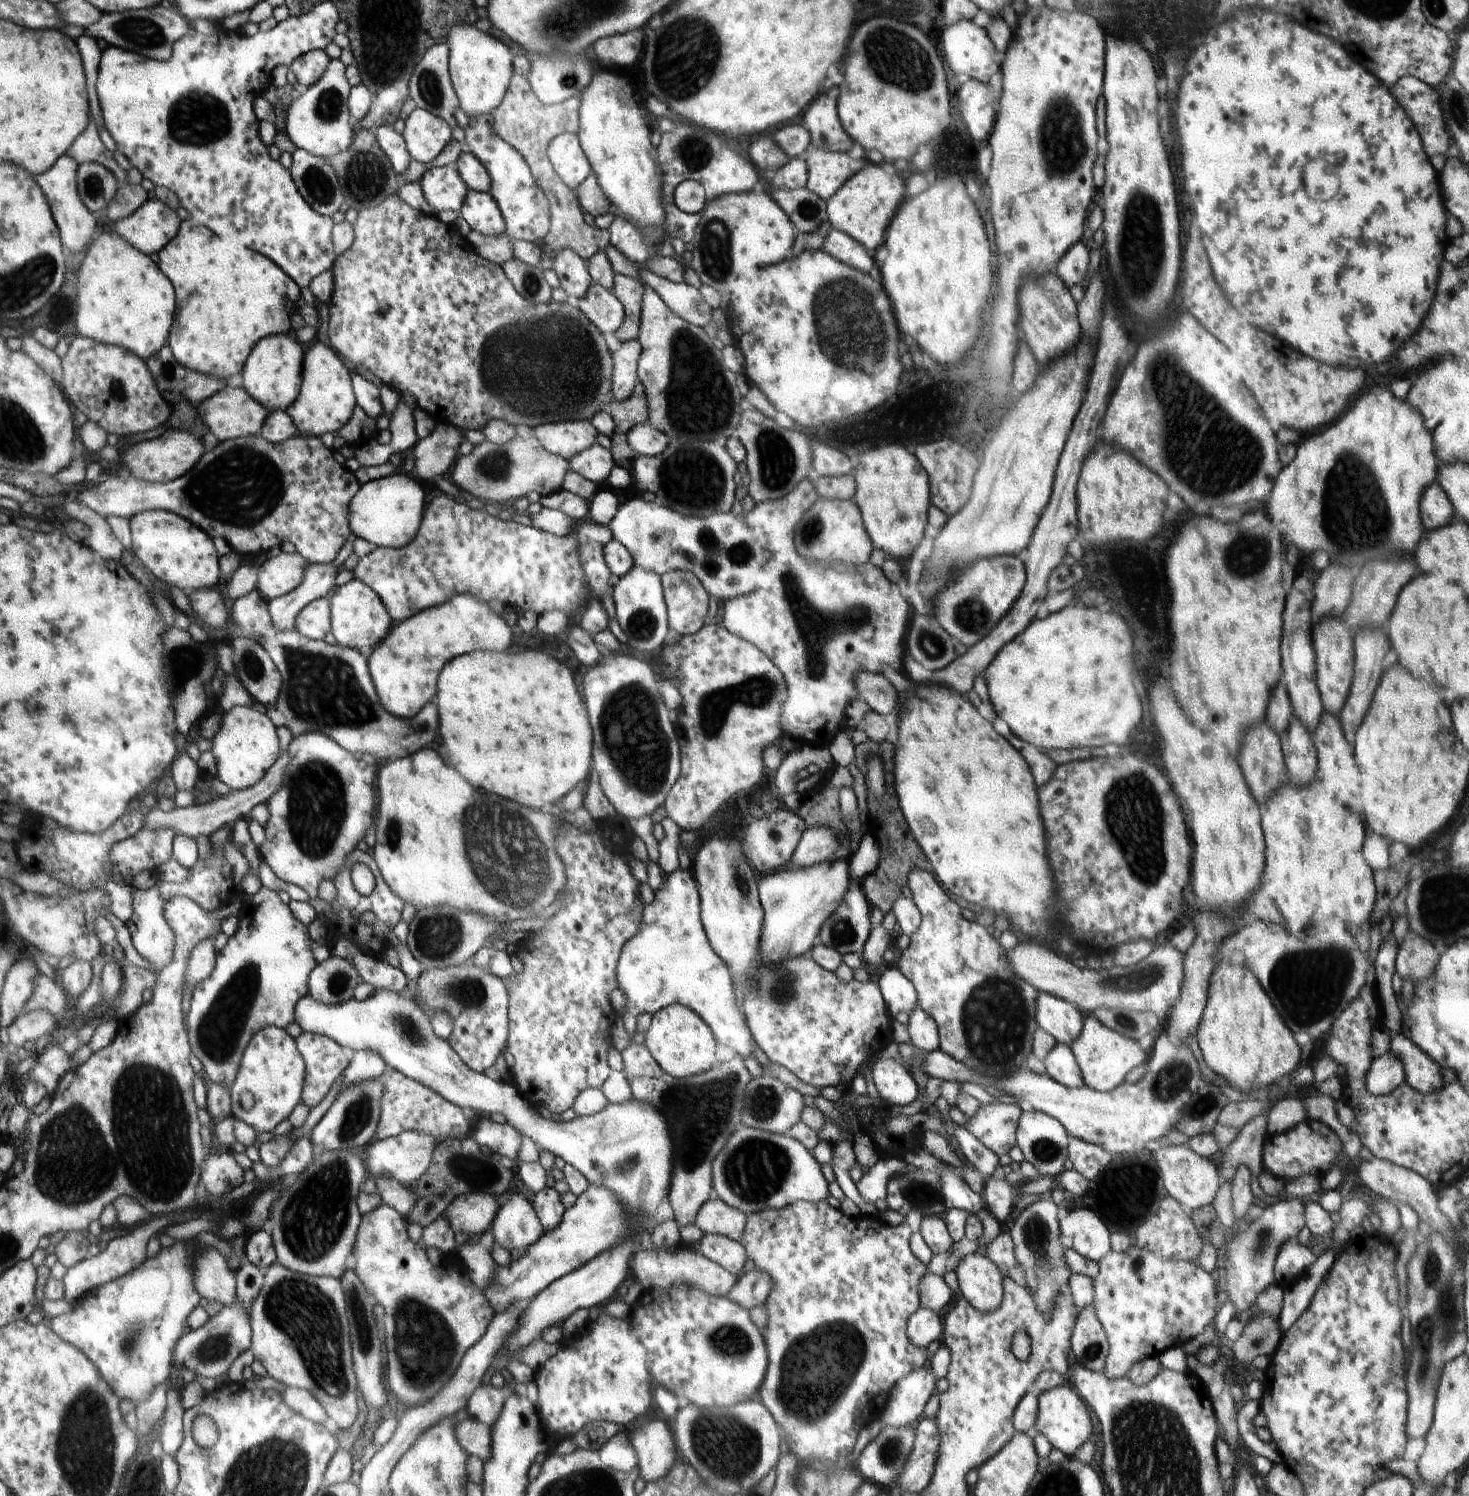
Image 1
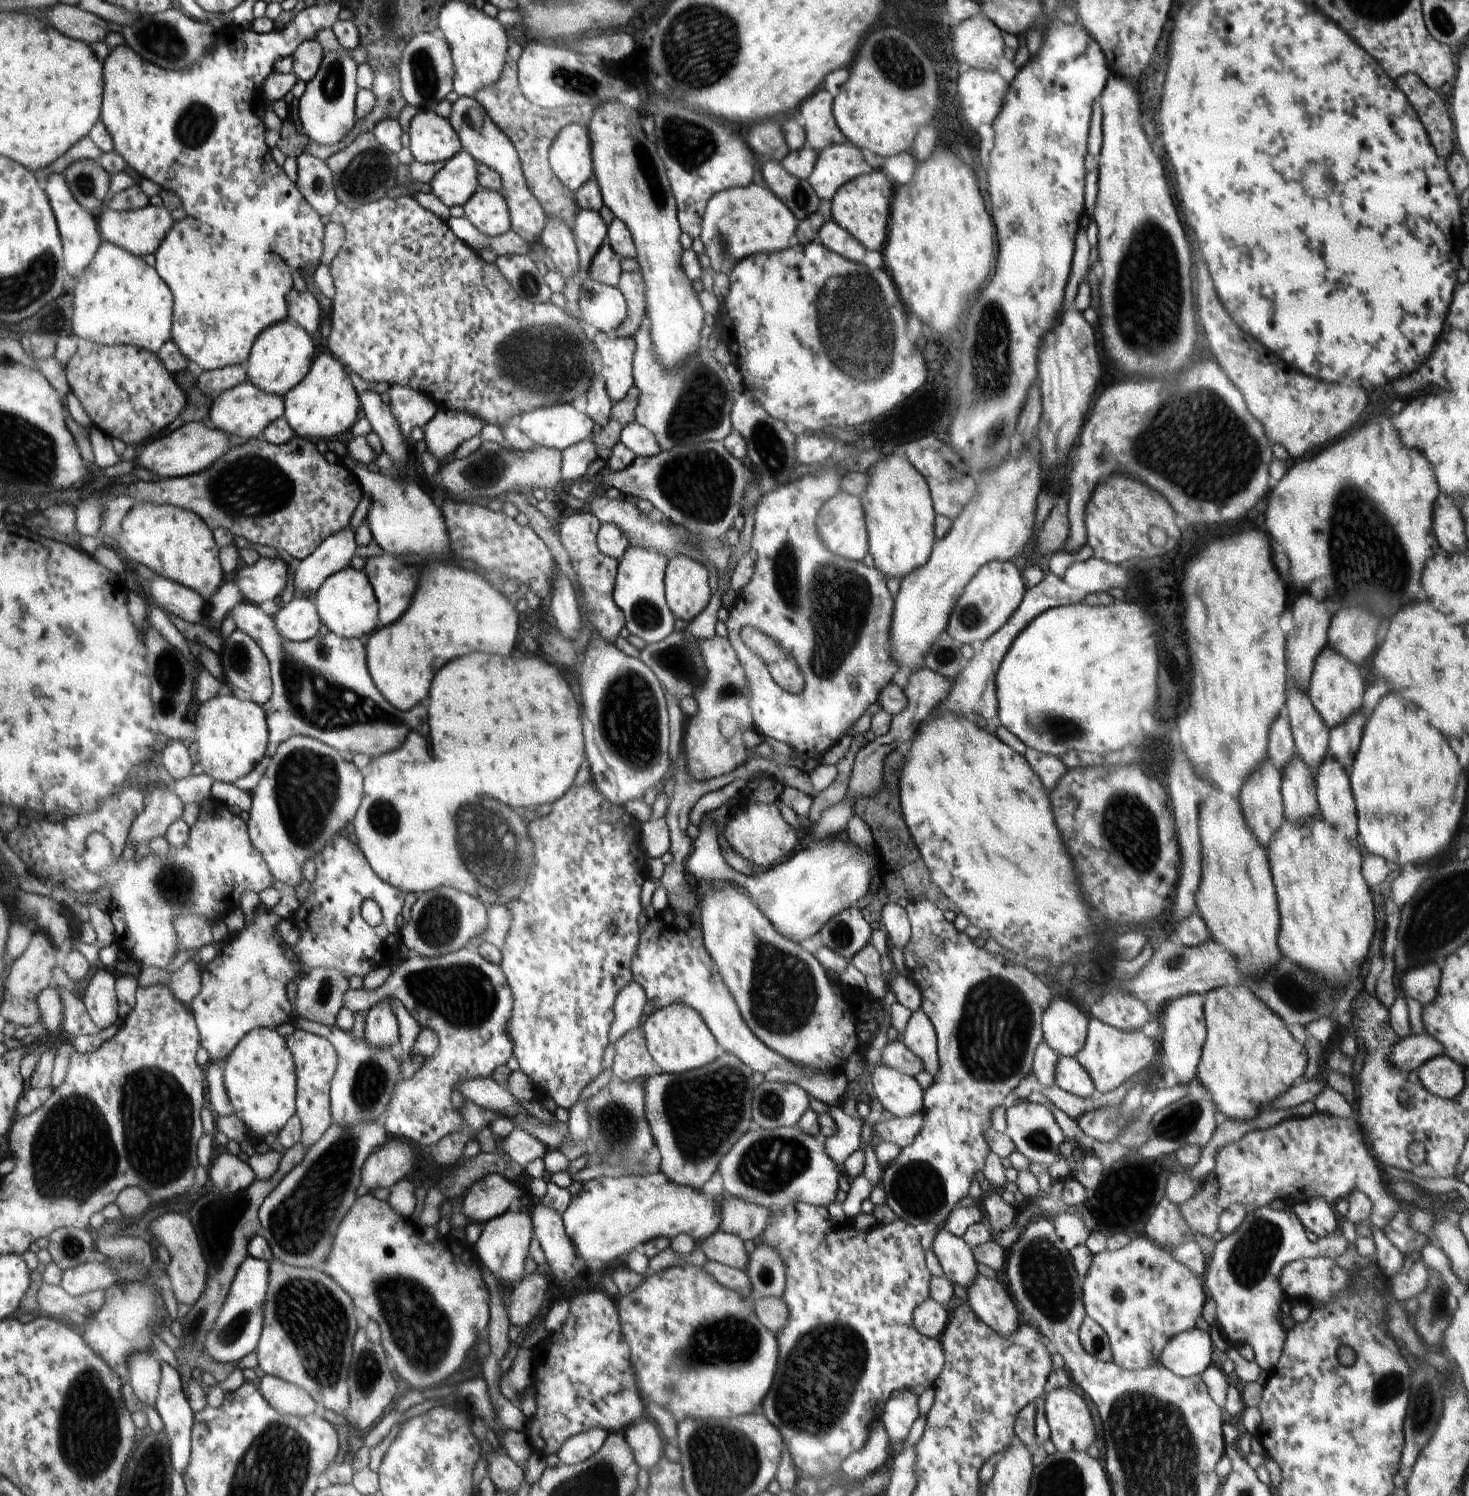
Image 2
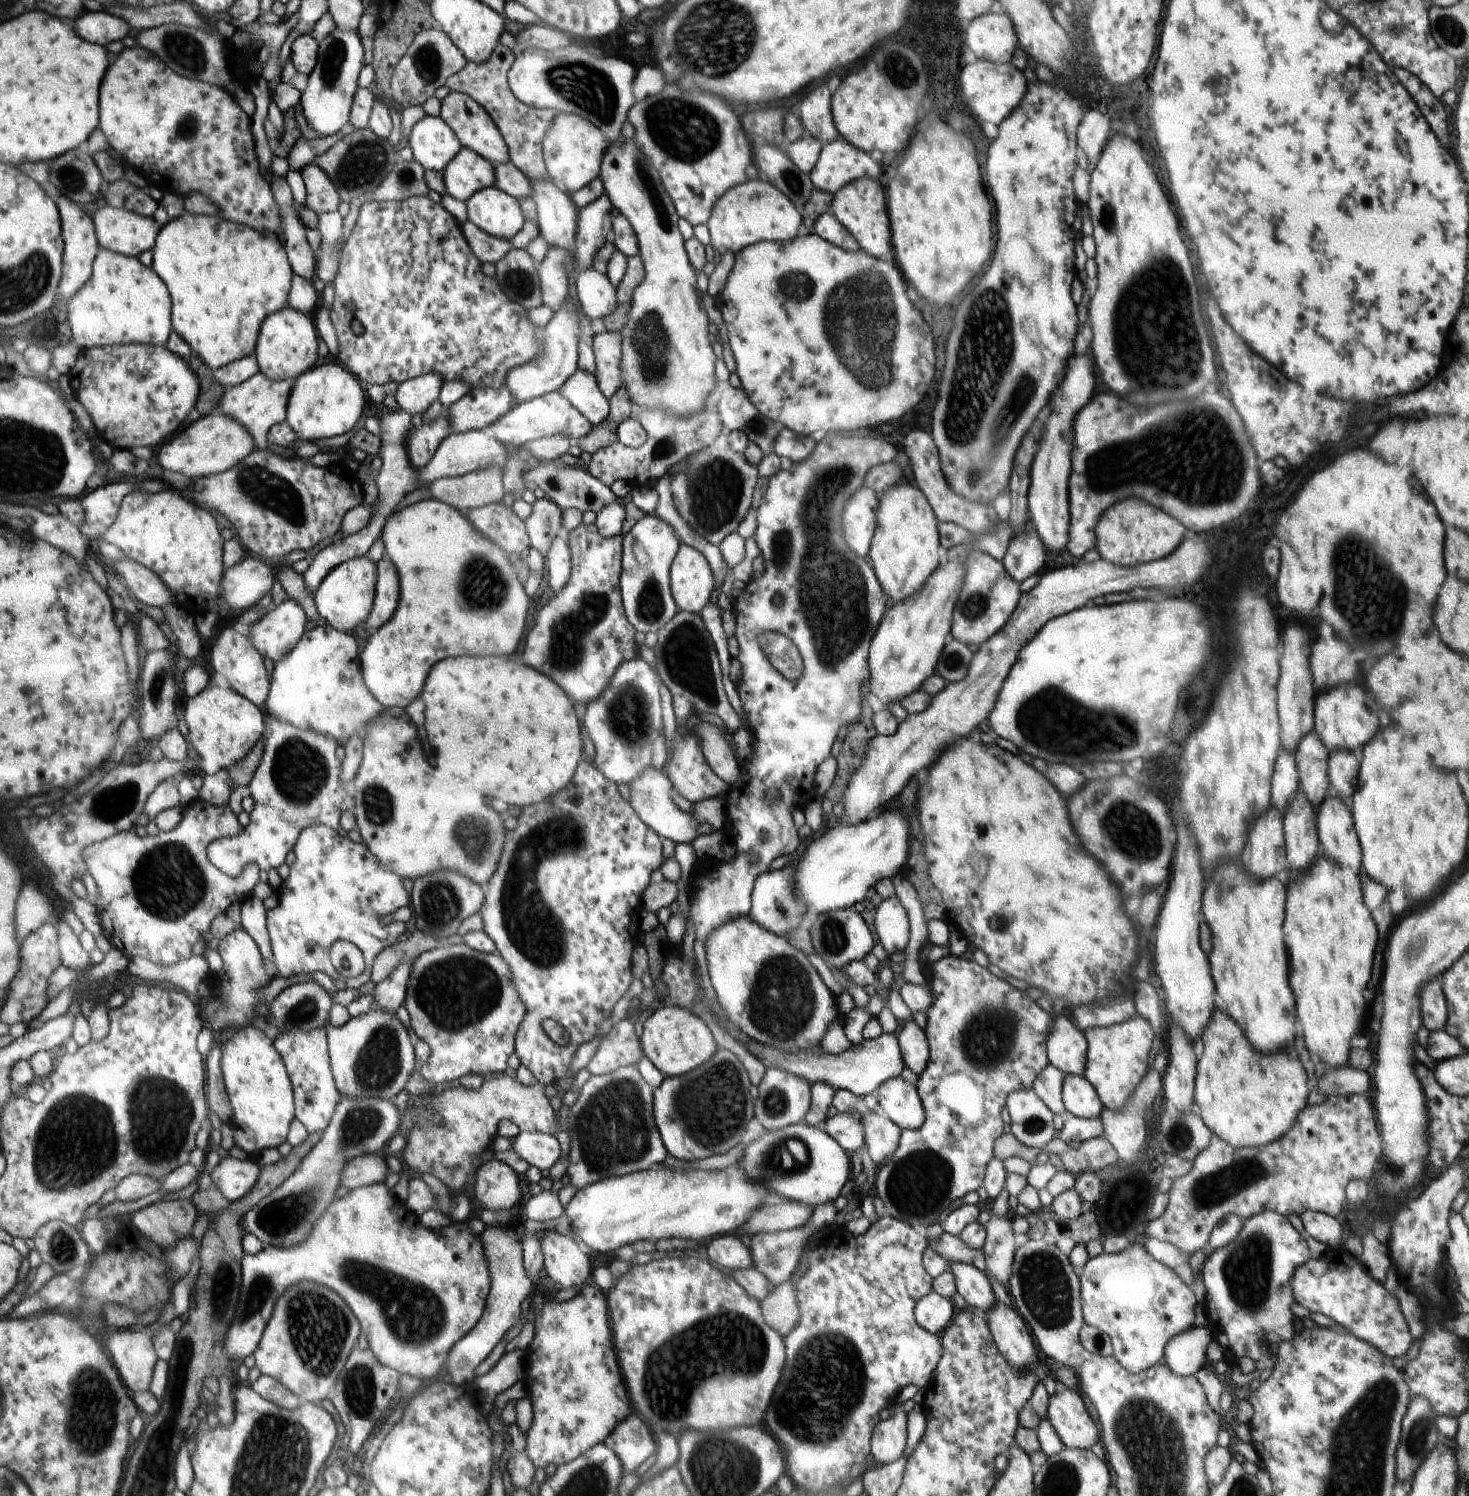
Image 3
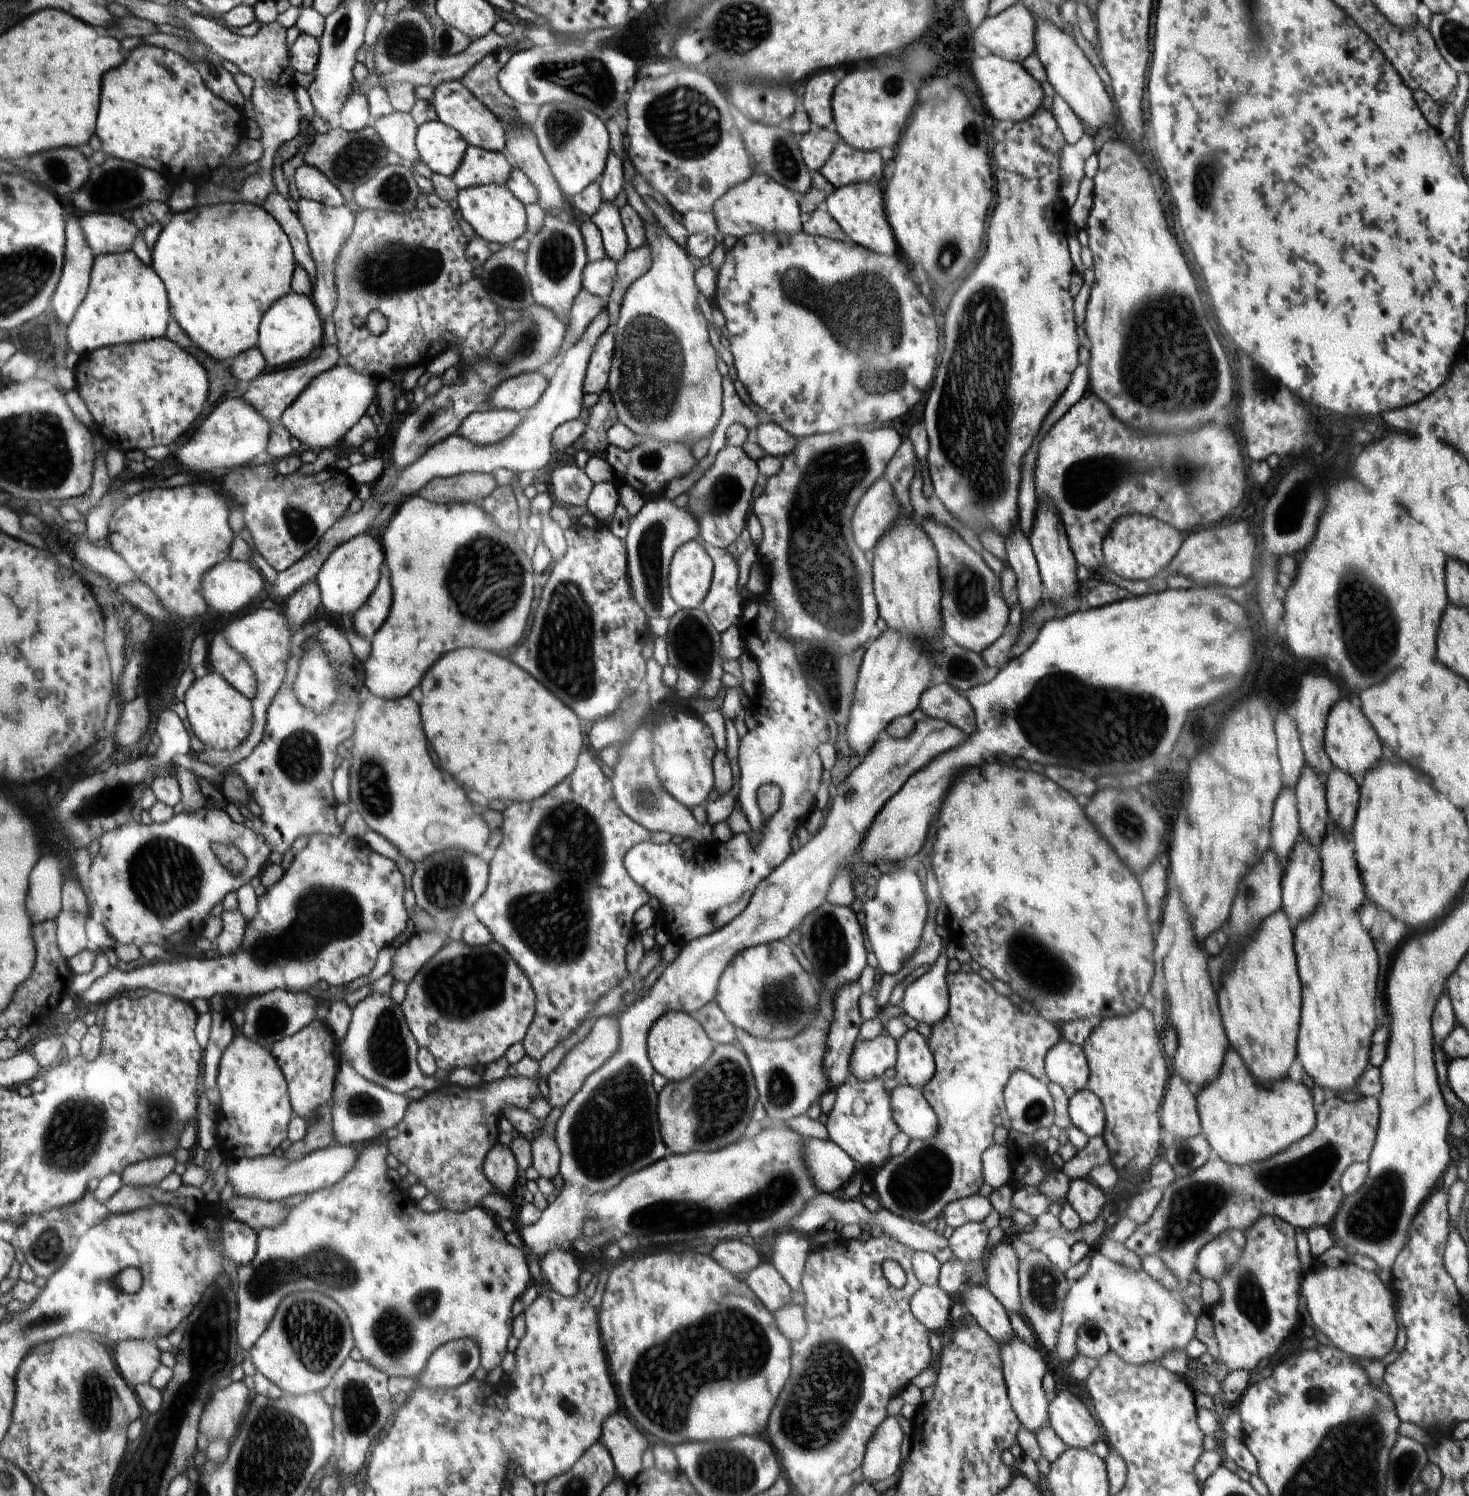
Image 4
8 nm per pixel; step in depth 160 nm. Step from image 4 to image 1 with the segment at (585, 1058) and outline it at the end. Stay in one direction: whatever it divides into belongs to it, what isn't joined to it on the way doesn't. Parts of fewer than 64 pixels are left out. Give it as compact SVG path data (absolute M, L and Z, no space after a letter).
M632 1042L621 1052L621 1055L624 1062L622 1071L626 1076L638 1075L648 1078L660 1078L665 1073L655 1057L646 1048L646 1045L638 1046Z

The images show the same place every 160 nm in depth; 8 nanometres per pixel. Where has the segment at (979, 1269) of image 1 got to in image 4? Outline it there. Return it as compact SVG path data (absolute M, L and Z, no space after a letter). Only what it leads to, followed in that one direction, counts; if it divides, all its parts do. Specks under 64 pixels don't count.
M1014 1335L1003 1346L1003 1372L1007 1382L1008 1400L1011 1400L1021 1427L1036 1434L1040 1428L1044 1428L1049 1423L1048 1414L1050 1414L1049 1408L1052 1401L1043 1387L1043 1378L1047 1373L1045 1359L1036 1348L1032 1348L1018 1335Z

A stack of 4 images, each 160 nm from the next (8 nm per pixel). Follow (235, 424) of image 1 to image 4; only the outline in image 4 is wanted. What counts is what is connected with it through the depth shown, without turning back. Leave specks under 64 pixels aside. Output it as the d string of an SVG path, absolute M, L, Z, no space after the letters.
M326 345L325 348L322 348L321 355L318 358L306 361L305 364L296 364L294 369L280 368L276 369L275 372L260 374L250 383L245 384L248 388L246 388L246 392L241 398L244 398L246 402L250 402L252 408L256 408L256 412L260 412L264 416L264 420L268 420L270 423L280 422L283 413L295 403L296 399L299 399L299 396L307 389L310 382L316 376L320 376L322 372L334 368L339 363L341 363L341 357L337 346Z

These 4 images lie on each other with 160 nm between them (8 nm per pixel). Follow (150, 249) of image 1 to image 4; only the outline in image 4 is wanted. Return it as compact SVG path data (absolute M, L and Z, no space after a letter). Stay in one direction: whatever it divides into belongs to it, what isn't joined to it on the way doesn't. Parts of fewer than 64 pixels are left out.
M88 213L80 219L84 236L96 256L132 249L132 242L143 235L134 221L128 221L120 214Z

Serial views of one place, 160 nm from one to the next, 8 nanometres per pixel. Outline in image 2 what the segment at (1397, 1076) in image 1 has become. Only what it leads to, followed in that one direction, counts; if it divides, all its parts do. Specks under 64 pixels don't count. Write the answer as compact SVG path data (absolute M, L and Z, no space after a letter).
M1428 1033L1413 1034L1402 1037L1391 1046L1389 1062L1403 1073L1416 1071L1421 1064L1425 1064L1430 1058L1442 1055L1444 1049L1437 1039L1433 1039Z

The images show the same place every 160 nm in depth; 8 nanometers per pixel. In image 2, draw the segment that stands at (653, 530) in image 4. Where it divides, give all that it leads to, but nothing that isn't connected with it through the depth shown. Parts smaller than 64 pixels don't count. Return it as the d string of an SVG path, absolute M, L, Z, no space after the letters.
M631 537L625 555L619 560L618 580L614 592L615 601L616 604L626 613L626 630L628 630L629 634L634 634L634 636L642 638L647 645L660 643L666 639L672 631L674 631L674 621L676 619L670 612L666 599L667 562L668 559L660 553L655 553L648 549L643 549L642 547L634 547L631 544Z

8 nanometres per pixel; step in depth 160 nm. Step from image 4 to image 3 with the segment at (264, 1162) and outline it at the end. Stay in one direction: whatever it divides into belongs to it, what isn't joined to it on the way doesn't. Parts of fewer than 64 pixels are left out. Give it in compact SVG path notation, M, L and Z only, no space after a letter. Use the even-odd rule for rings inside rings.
M368 1153L352 1159L341 1175L340 1185L344 1188L340 1188L340 1198L352 1189L384 1183L389 1172L385 1156ZM223 1158L210 1172L214 1184L229 1201L237 1201L246 1196L260 1179L262 1166L255 1158L239 1160Z

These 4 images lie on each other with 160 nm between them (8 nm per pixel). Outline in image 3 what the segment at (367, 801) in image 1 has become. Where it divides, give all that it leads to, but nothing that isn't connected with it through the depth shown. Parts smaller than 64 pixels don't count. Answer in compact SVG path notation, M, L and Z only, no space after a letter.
M271 717L268 724L270 737L266 741L262 758L253 773L249 787L250 797L254 802L253 819L245 826L244 834L235 838L216 840L208 847L208 857L212 864L231 877L242 875L244 864L249 862L260 865L264 872L277 870L284 864L288 852L293 850L304 830L308 827L326 825L338 831L340 830L340 814L344 810L353 810L355 807L352 796L348 796L348 792L340 786L342 768L340 768L340 760L336 758L337 740L320 733L296 728Z

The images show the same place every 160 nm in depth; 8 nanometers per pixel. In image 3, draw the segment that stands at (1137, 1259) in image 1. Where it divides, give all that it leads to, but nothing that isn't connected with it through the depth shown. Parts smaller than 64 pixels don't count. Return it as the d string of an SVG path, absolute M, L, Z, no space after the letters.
M1142 1238L1119 1253L1102 1253L1089 1257L1079 1275L1081 1309L1084 1322L1094 1328L1101 1325L1113 1348L1112 1356L1131 1373L1148 1370L1162 1362L1168 1341L1177 1334L1194 1327L1196 1297L1193 1286L1188 1286L1169 1266L1156 1260L1144 1246Z

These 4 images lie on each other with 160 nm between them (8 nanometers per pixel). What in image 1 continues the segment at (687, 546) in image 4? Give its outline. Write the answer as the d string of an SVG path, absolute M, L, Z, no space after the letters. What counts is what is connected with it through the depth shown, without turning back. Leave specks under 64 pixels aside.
M670 571L660 575L672 636L696 635L708 614L707 589L694 574Z

